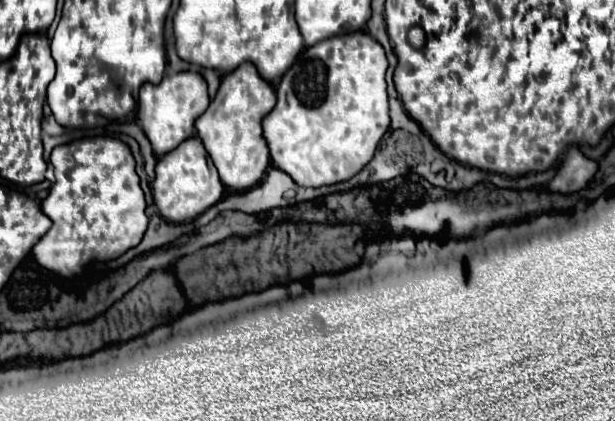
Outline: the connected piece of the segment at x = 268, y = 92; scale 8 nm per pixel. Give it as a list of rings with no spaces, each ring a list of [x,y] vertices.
[[[244,62],[238,66],[238,70],[222,76],[216,98],[196,120],[196,132],[208,150],[224,186],[232,190],[248,190],[264,178],[264,172],[270,166],[270,154],[260,122],[274,108],[274,104],[274,88],[258,74],[252,62]]]

